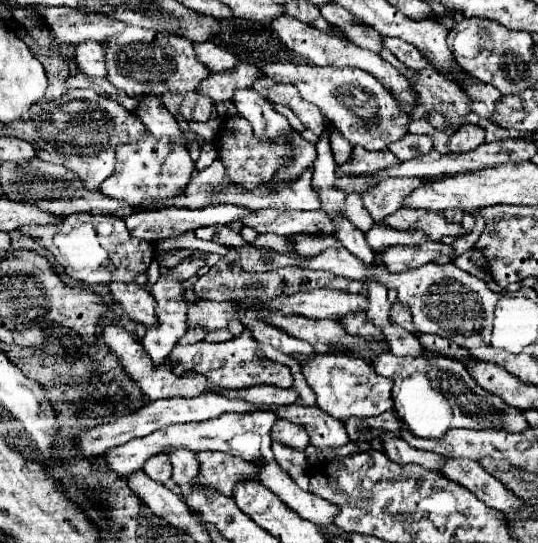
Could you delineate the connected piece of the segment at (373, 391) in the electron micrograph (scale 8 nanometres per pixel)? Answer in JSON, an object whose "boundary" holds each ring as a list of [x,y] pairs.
{"boundary":[[[314,353],[314,359],[298,359],[298,363],[302,367],[306,383],[316,393],[318,407],[340,421],[348,417],[380,415],[384,411],[390,411],[394,405],[390,395],[390,387],[392,387],[390,379],[376,375],[366,359],[334,355],[334,353],[326,353],[326,355]]]}

